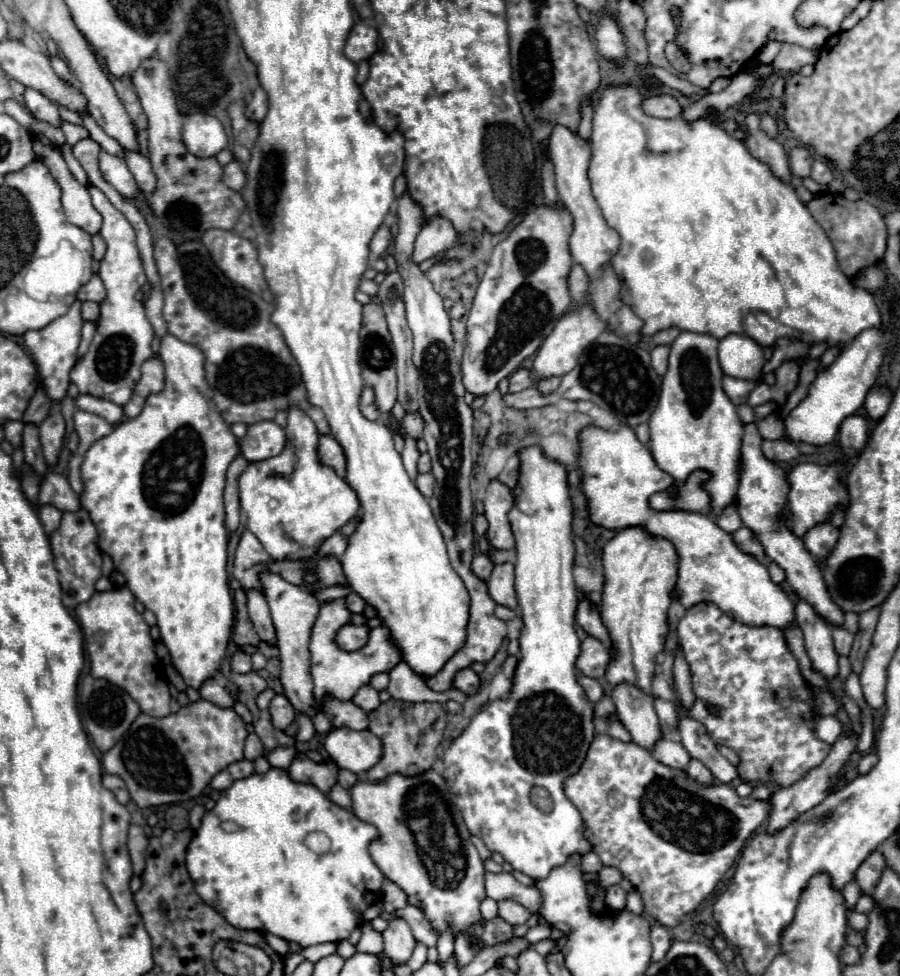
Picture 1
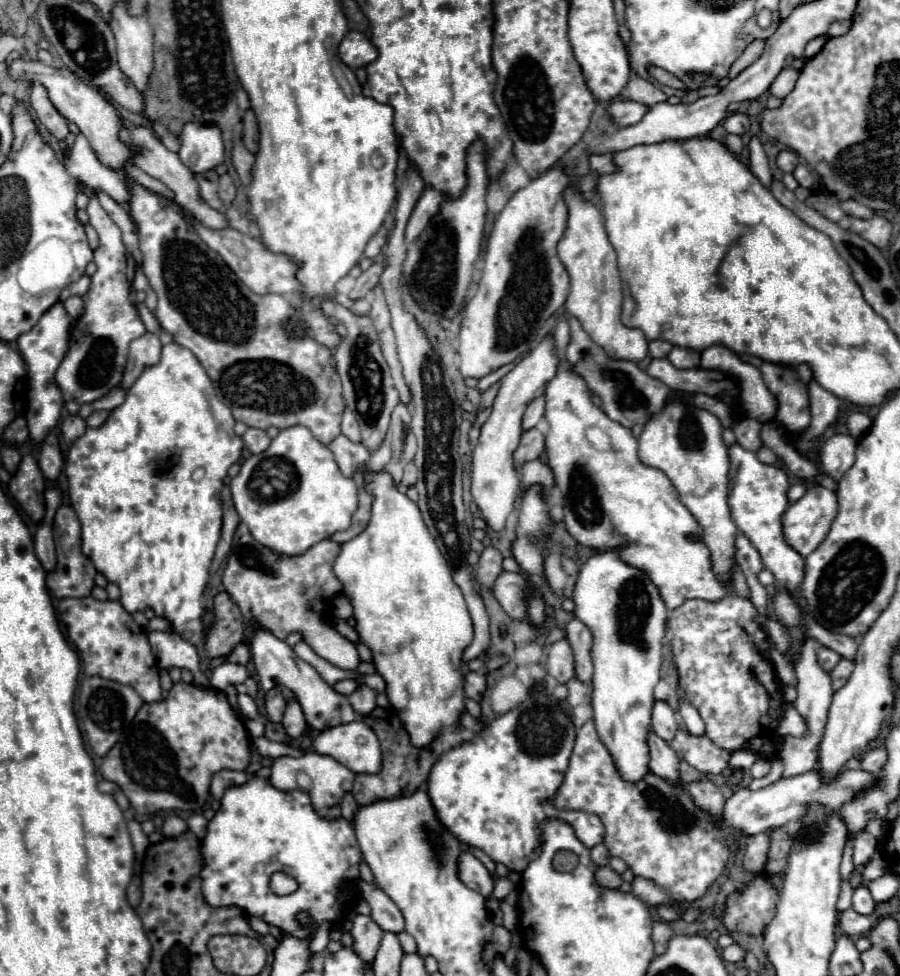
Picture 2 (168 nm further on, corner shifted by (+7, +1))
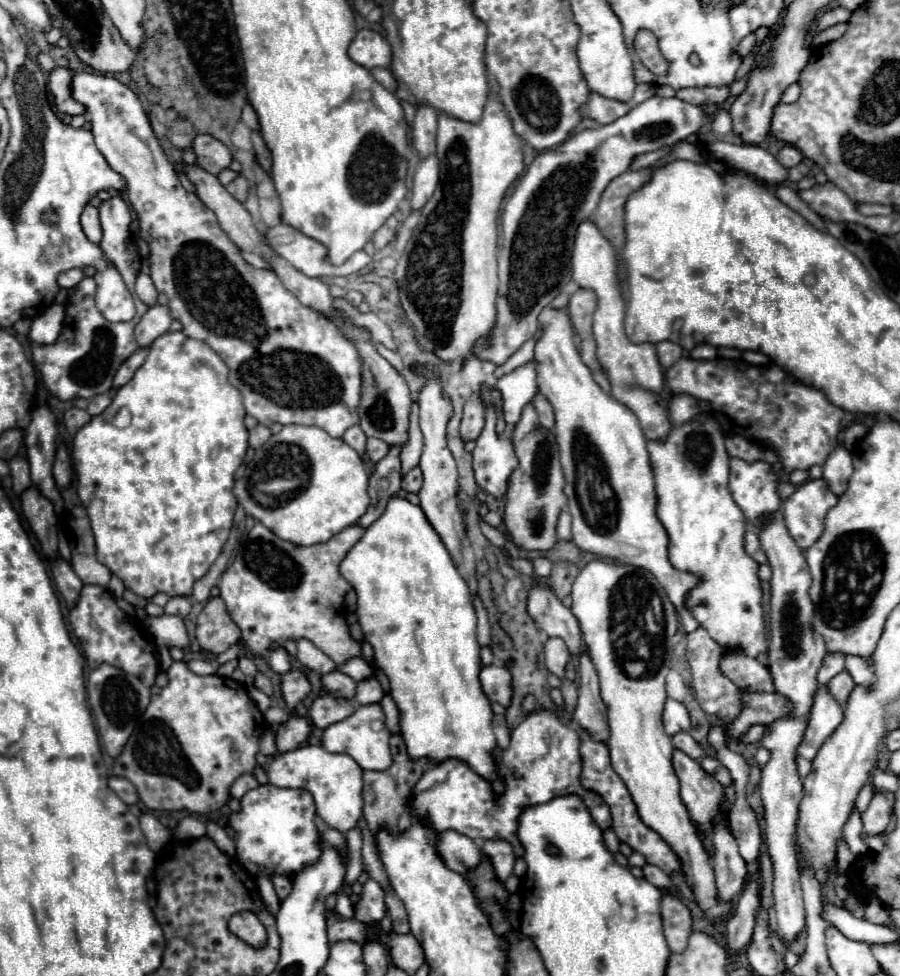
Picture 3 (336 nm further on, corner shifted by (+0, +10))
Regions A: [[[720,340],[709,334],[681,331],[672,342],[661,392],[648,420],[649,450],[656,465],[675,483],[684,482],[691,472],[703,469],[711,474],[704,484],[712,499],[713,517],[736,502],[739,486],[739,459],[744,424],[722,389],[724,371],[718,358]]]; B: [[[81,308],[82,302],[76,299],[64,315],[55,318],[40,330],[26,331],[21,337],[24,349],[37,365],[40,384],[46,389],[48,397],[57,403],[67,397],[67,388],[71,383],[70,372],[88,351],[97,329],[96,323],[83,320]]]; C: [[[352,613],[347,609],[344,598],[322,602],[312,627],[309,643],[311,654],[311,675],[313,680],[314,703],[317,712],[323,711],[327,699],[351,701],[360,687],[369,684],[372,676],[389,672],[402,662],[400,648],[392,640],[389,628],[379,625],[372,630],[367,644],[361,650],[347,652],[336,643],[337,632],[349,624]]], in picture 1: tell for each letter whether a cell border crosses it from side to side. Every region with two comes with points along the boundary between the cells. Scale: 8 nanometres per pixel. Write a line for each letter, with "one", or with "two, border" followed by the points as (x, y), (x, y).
A: one
B: two, border (84, 321), (80, 329), (79, 343), (75, 353), (77, 360)
C: one

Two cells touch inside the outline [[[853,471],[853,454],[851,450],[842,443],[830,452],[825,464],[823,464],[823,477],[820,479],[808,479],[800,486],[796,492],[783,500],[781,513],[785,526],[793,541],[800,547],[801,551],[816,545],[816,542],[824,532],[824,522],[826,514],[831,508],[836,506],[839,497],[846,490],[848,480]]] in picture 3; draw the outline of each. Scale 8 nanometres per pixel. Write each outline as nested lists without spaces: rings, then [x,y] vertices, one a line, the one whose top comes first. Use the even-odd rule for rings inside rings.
[[[842,443],[830,452],[823,464],[823,478],[832,492],[840,497],[846,490],[853,471],[853,454]]]
[[[823,477],[806,480],[792,496],[783,500],[781,513],[785,526],[801,551],[816,545],[824,532],[826,514],[838,500]]]

